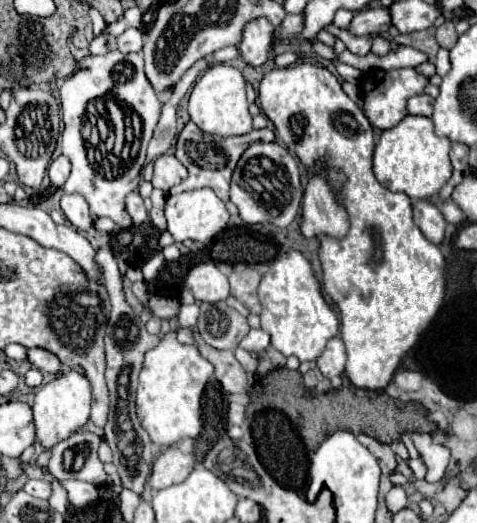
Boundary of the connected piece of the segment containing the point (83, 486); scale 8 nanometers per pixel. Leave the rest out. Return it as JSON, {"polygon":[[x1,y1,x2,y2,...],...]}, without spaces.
{"polygon":[[64,481,64,487,68,491,68,497,70,497,70,503,76,505,76,507,84,507,92,501,98,499,98,489,96,485,92,483,84,483,84,481]]}

